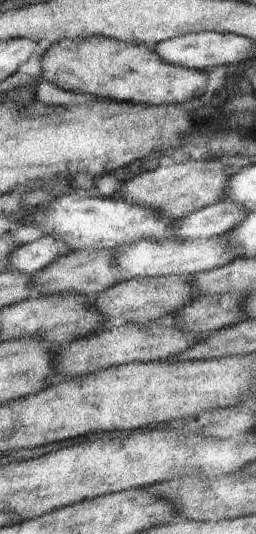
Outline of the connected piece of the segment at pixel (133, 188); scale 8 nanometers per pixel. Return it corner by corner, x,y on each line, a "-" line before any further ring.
189,160
167,167
159,166
142,175
136,175
132,181
122,184
121,198
154,208
163,216
179,219
224,200
227,197
231,177
232,175
227,174
227,167
223,161

